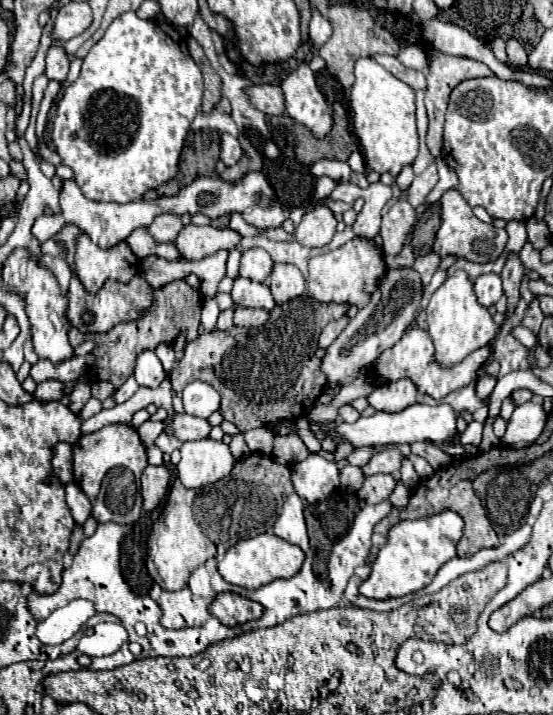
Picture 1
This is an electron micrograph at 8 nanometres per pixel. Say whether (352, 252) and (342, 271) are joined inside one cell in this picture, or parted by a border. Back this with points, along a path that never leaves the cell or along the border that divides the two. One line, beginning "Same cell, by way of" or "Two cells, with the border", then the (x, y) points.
Same cell, by way of (348, 262)

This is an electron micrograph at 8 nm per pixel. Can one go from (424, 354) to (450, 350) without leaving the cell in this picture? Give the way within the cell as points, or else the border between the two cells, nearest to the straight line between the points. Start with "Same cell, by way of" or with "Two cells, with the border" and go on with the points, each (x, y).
Two cells, with the border (427, 331), (434, 344), (436, 363), (439, 363), (443, 368), (453, 367), (461, 363), (476, 349), (487, 346)

